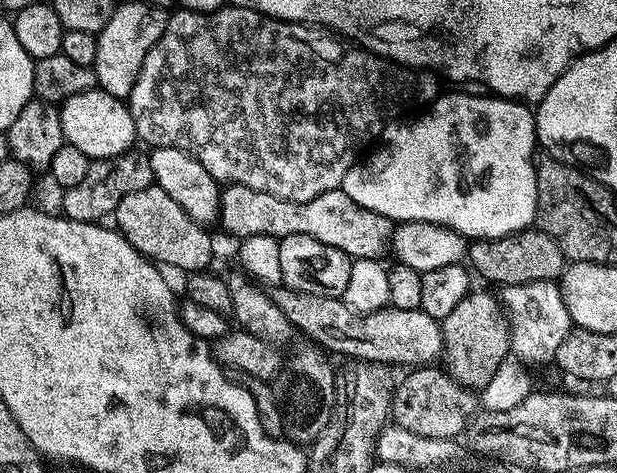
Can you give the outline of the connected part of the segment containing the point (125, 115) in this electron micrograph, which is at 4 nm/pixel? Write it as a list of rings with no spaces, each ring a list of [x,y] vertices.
[[[100,88],[80,92],[80,96],[68,96],[68,100],[61,103],[58,115],[63,139],[80,148],[80,152],[91,160],[120,156],[135,145],[134,121],[129,105]]]

